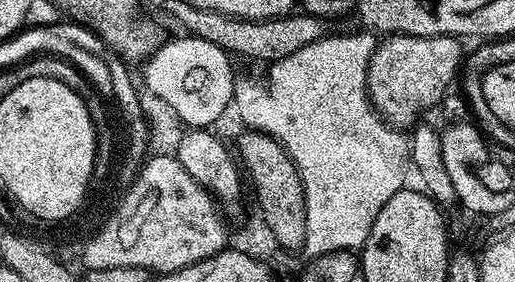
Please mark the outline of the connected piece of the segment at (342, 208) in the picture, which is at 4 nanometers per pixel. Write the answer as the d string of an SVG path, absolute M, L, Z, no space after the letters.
M360 32L361 34L337 34L332 38L332 36L326 36L321 38L317 42L312 42L311 44L307 44L303 48L299 48L299 52L291 52L291 56L287 56L286 58L281 58L278 62L270 62L268 63L267 70L269 70L269 75L266 78L242 78L238 77L234 84L234 94L232 105L237 108L237 114L242 118L246 123L244 124L246 127L249 127L253 130L261 130L265 134L269 134L271 137L275 139L275 141L280 142L282 148L291 156L291 160L296 164L297 171L299 172L299 176L301 177L301 183L303 184L303 192L305 193L305 207L307 208L307 236L305 237L305 245L303 247L303 254L306 254L304 257L306 259L312 260L318 258L323 254L330 254L331 252L335 252L336 250L352 250L354 252L360 251L361 247L364 246L365 241L367 240L367 236L371 232L371 224L375 224L375 216L379 216L379 212L383 208L383 204L387 204L387 200L391 200L391 196L395 196L395 192L399 192L406 185L405 182L405 166L407 170L407 163L410 161L409 157L409 143L410 139L408 137L405 138L400 129L394 128L389 125L388 122L385 121L384 118L381 117L380 114L377 113L376 110L373 109L370 101L369 101L369 85L367 84L367 72L369 71L369 61L371 60L371 56L374 52L377 51L377 47L379 45L379 38L376 33L373 32Z

